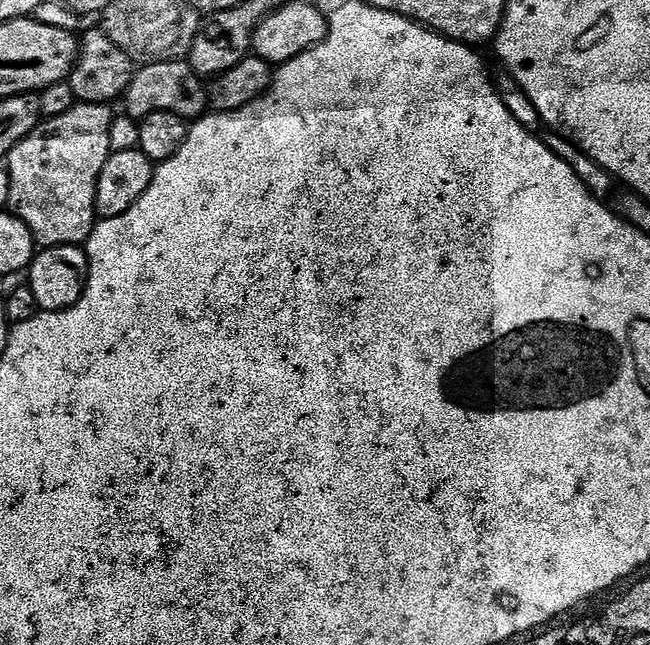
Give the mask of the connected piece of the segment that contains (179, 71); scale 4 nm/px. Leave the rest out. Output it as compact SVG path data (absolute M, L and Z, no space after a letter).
M184 58L137 67L122 97L123 104L123 111L137 122L158 110L166 110L170 114L178 114L183 120L195 122L209 111L205 81L196 75L191 63Z

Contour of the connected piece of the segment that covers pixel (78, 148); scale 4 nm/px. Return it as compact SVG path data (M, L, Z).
M77 103L66 114L58 114L58 118L50 118L37 124L35 130L12 147L6 157L6 169L10 180L8 208L30 230L37 245L44 248L57 248L67 244L84 246L88 243L88 235L97 223L96 187L98 174L102 174L102 166L106 166L108 157L112 155L110 148L110 126L114 112L106 104Z

